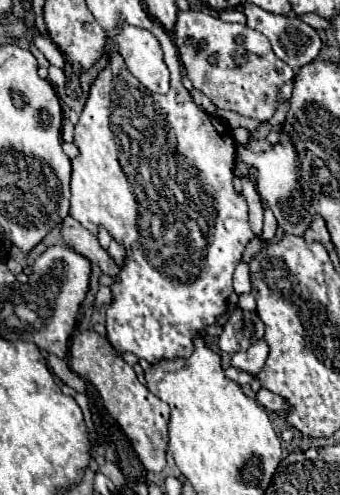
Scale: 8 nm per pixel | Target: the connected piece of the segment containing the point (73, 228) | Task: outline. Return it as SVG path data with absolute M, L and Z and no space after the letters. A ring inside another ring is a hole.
M70 215L64 219L64 225L62 225L62 237L64 241L76 249L80 255L84 255L88 261L100 265L102 273L110 275L110 277L116 277L120 273L120 265L110 257L108 249L104 249L100 243L98 243L98 237L90 231L86 231L78 221L74 221Z

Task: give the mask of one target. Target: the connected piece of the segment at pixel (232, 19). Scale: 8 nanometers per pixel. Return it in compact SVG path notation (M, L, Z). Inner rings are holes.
M226 9L226 11L220 11L218 17L222 21L228 21L228 23L246 23L246 15L238 9Z

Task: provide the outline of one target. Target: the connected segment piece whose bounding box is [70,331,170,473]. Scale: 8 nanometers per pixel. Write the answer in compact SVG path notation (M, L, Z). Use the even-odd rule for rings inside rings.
M82 331L72 337L70 343L70 367L82 379L90 381L100 397L108 413L120 423L122 431L130 439L140 463L150 473L160 473L166 467L166 447L168 447L168 419L170 407L152 395L138 379L132 367L122 359L118 351L108 343L106 337L96 331Z

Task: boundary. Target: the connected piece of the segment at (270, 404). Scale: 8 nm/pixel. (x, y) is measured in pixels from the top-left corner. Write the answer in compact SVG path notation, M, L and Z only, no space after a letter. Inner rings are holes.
M260 389L256 393L256 399L258 399L260 405L264 405L268 411L274 411L274 413L290 409L290 403L284 397L280 397L280 395L276 395L276 393L268 391L268 389Z

